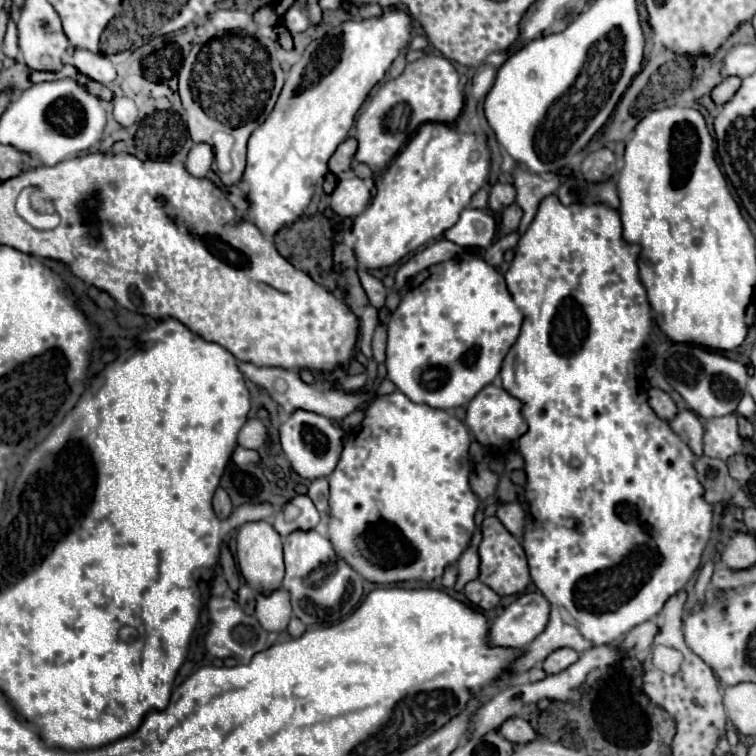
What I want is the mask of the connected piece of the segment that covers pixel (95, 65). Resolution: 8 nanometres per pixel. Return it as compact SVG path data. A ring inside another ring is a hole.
M78 49L74 53L74 67L80 73L84 73L90 79L100 81L100 83L112 83L116 79L116 67L112 61L108 61L102 55L94 55L90 51L84 51L84 49Z

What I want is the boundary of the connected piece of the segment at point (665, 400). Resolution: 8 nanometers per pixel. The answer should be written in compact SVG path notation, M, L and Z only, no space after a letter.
M650 389L648 391L648 403L652 407L652 411L660 417L660 419L672 419L678 413L676 403L670 399L668 393L664 393L662 389Z

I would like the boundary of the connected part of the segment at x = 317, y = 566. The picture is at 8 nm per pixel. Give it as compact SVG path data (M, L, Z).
M314 529L308 533L296 531L284 537L284 563L286 563L286 577L284 577L282 587L290 595L294 615L308 627L318 625L318 623L320 625L338 623L342 617L334 615L336 607L340 605L348 587L352 583L360 583L362 579L346 561L342 561L336 555L330 541Z

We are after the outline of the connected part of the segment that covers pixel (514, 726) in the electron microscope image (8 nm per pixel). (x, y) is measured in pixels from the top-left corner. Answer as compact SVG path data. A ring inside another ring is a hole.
M512 717L500 727L500 735L516 745L526 745L528 741L536 739L536 729L530 725L528 719L524 721L520 717Z

